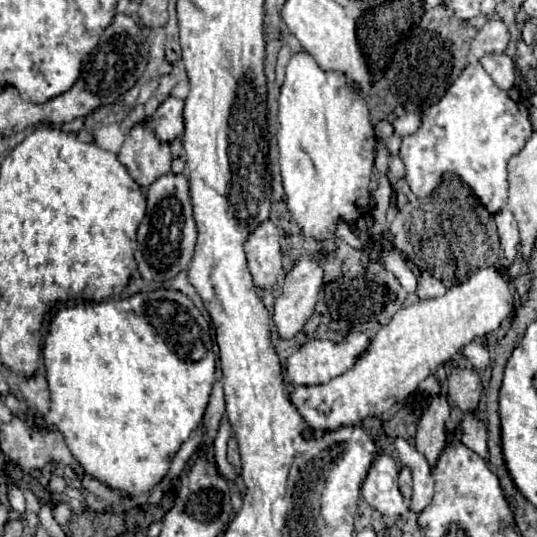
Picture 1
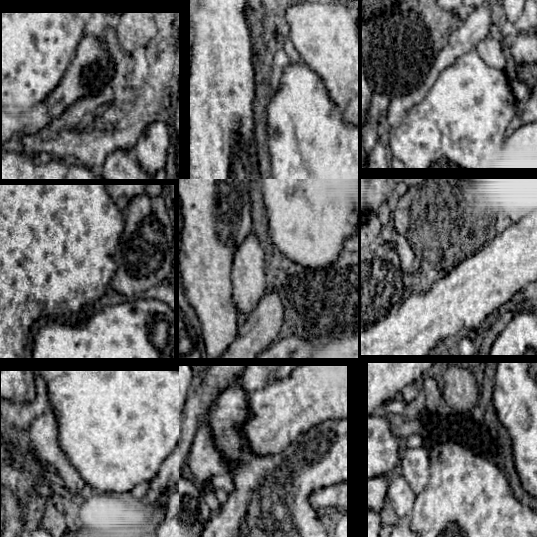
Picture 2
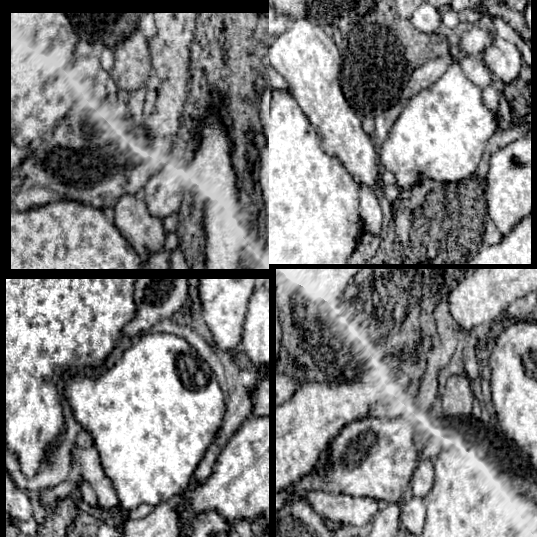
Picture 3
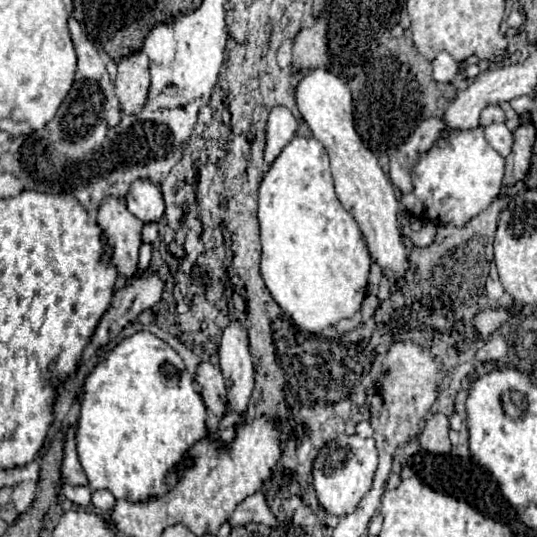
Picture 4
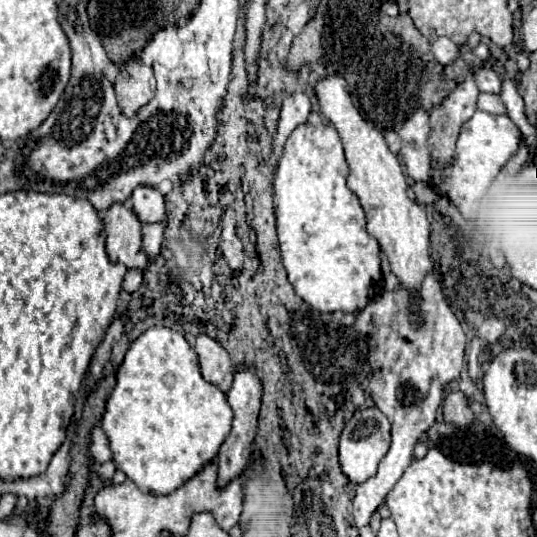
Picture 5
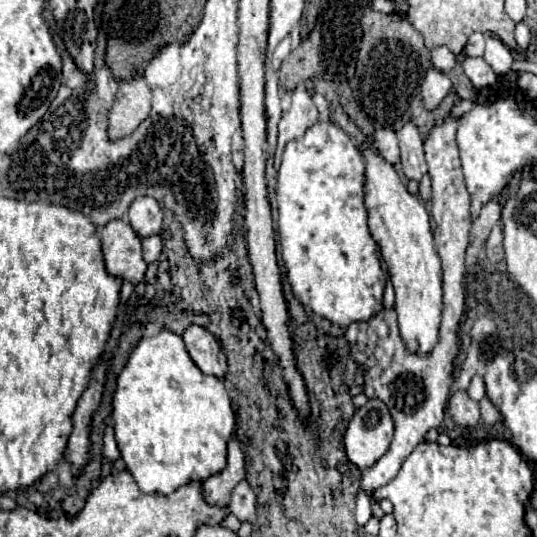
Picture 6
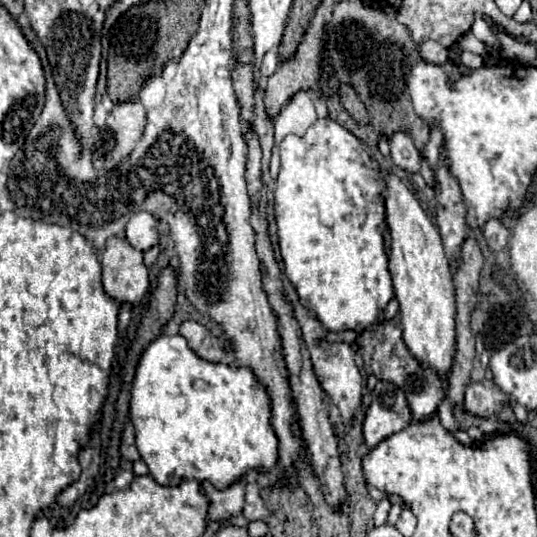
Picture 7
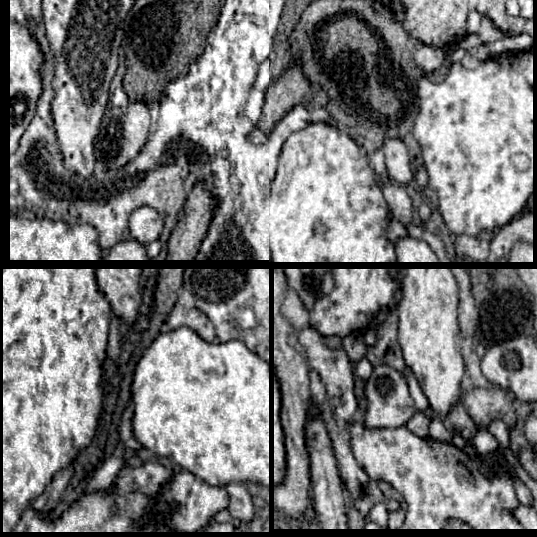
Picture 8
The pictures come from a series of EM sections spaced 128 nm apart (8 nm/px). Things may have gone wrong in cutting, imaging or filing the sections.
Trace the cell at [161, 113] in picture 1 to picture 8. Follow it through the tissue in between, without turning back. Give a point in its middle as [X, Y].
[147, 224]

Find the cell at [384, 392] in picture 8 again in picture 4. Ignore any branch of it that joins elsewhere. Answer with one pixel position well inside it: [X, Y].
[344, 472]

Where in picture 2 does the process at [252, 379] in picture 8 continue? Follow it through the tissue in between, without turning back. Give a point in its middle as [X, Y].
[122, 394]

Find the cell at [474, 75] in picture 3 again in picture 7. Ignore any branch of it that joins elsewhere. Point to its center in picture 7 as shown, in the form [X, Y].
[470, 61]

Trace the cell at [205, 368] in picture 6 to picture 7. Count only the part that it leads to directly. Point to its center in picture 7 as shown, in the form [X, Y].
[202, 341]

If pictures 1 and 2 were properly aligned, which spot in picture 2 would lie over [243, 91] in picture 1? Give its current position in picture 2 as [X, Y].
[237, 88]

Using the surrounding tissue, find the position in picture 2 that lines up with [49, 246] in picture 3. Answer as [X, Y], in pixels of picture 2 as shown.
[30, 207]

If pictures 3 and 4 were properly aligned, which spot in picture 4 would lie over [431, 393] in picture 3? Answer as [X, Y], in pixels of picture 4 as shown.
[409, 428]

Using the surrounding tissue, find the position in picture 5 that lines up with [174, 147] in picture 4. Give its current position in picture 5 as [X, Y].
[179, 134]

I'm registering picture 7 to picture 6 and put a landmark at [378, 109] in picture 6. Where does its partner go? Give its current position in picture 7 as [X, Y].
[375, 104]

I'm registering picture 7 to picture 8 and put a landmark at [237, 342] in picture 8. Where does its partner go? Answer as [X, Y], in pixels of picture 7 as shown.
[241, 348]

